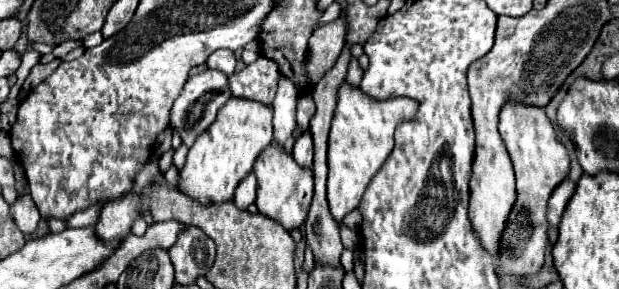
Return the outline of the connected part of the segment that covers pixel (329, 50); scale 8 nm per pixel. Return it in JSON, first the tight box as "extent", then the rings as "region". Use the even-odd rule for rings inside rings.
{"extent":[306,18,346,84],"region":[[[336,18],[334,22],[328,22],[314,30],[310,38],[310,52],[306,64],[306,72],[312,84],[318,84],[318,80],[326,74],[326,68],[334,64],[338,52],[344,48],[344,36],[346,36],[344,18]]]}

